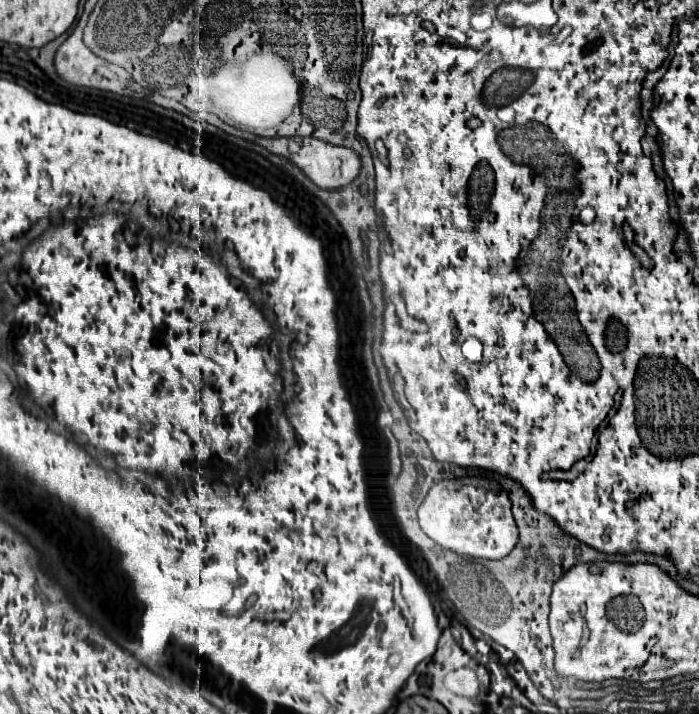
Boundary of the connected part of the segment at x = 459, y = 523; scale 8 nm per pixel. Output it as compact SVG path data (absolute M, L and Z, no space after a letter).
M438 482L438 484L434 484L434 486L430 488L430 492L428 492L426 500L420 504L420 508L418 508L418 520L420 520L422 530L424 530L424 532L426 532L426 534L434 540L434 542L438 542L442 548L452 550L452 552L456 552L456 554L460 554L460 556L484 558L484 560L498 560L498 558L508 556L508 554L512 552L514 544L518 542L518 526L516 526L516 522L514 522L514 516L512 516L510 506L512 506L512 502L510 502L510 498L508 498L508 492L506 492L506 490L502 490L502 488L492 490L492 488L484 488L484 486L474 486L474 484L444 484L444 482Z

